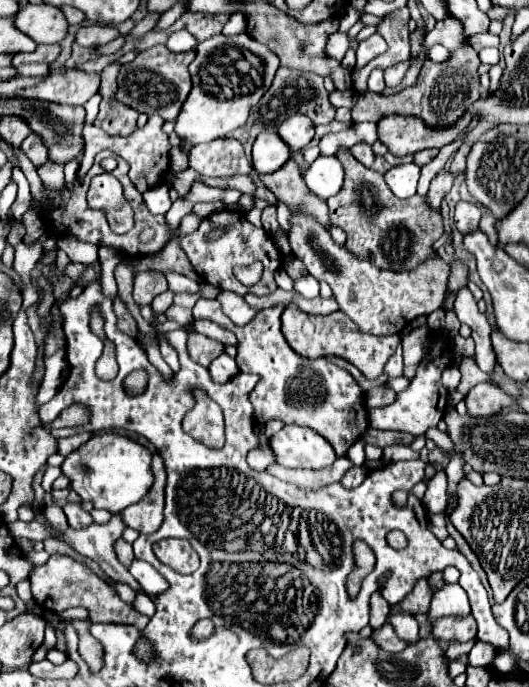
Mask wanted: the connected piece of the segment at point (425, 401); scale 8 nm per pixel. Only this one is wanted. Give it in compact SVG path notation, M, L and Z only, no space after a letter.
M443 352L441 356L437 356L437 362L423 362L417 368L415 378L411 380L409 388L399 392L393 404L387 406L379 406L379 408L369 408L369 424L373 428L381 428L381 430L401 430L401 432L409 432L413 436L425 434L429 428L437 426L437 422L443 418L445 414L445 402L447 402L447 390L441 386L441 372L443 368L449 364L449 352Z

